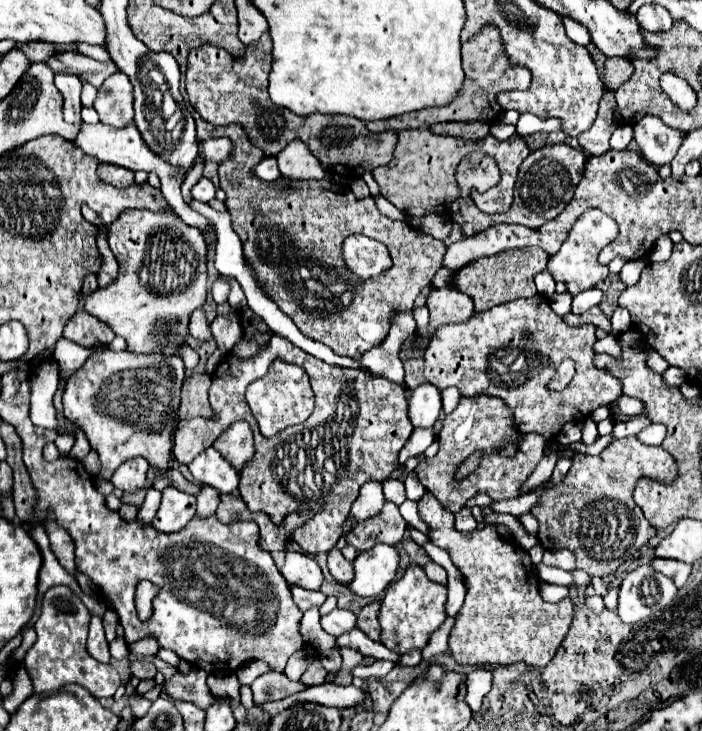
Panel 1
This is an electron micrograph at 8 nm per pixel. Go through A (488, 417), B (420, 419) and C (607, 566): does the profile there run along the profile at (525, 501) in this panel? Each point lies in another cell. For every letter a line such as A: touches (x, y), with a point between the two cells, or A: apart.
A: touches (509, 498)
B: apart
C: touches (538, 500)

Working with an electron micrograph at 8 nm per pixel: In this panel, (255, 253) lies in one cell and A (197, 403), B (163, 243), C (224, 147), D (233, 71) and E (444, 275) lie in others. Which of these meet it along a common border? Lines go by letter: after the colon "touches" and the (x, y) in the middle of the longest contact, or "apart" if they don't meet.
A: apart
B: apart
C: touches (220, 137)
D: touches (242, 130)
E: touches (434, 275)

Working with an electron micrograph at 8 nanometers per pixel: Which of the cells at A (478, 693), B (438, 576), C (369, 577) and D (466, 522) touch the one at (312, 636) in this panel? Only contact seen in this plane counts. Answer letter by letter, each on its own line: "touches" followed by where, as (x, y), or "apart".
A: apart
B: apart
C: apart
D: apart

